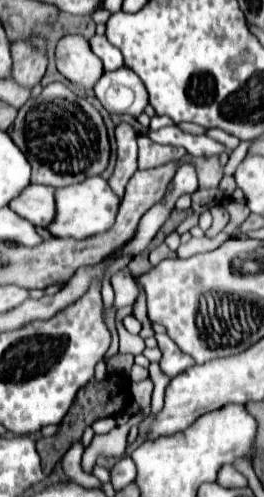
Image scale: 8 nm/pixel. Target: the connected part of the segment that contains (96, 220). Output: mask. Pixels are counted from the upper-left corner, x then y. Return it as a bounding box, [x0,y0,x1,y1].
[48,178,120,240]

